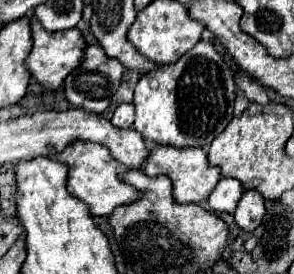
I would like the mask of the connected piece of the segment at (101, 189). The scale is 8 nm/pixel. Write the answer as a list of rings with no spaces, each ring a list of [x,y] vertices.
[[[77,140],[73,142],[69,148],[65,148],[63,152],[59,154],[51,154],[51,158],[59,160],[59,162],[65,162],[69,166],[69,176],[67,176],[67,190],[83,200],[89,210],[93,212],[93,216],[111,216],[113,210],[117,206],[123,206],[123,204],[131,204],[135,200],[139,200],[143,194],[133,188],[131,184],[123,182],[123,174],[129,172],[129,168],[121,162],[117,162],[111,152],[101,146],[101,144],[91,144],[91,142],[83,142],[83,140]]]

